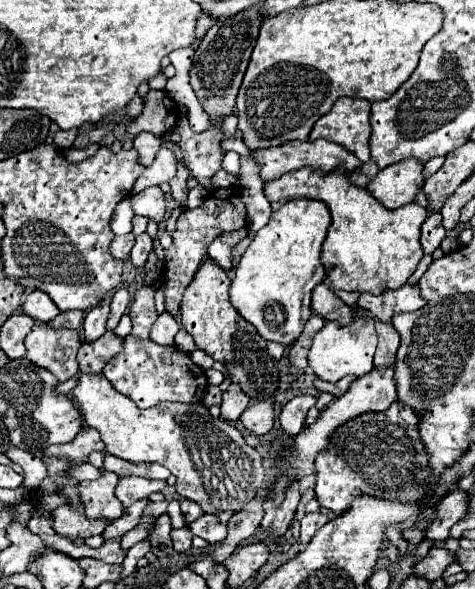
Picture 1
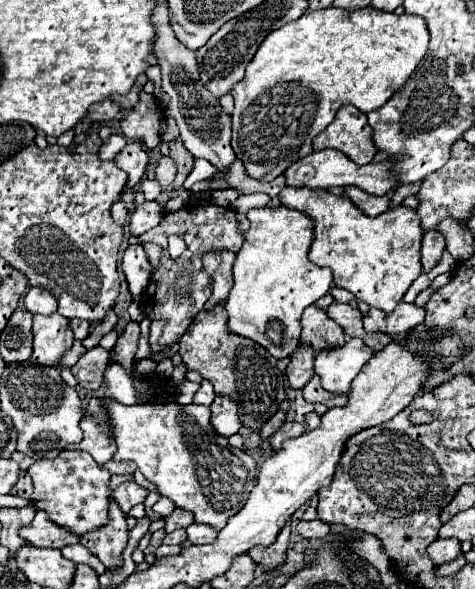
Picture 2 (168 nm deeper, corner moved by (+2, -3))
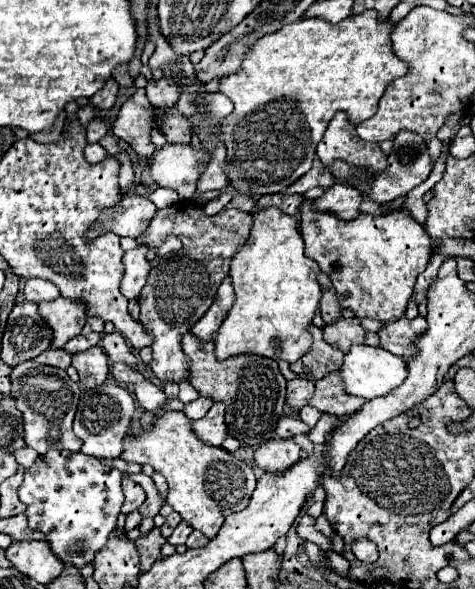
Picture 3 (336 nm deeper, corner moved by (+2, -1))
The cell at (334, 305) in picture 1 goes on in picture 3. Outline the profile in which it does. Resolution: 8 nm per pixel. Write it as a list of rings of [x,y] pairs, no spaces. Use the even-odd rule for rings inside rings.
[[[310,324],[308,332],[312,336],[310,350],[298,362],[290,364],[290,368],[296,372],[296,376],[308,378],[308,380],[320,380],[328,372],[340,370],[340,362],[344,358],[344,352],[338,346],[332,346],[324,340],[322,328]]]

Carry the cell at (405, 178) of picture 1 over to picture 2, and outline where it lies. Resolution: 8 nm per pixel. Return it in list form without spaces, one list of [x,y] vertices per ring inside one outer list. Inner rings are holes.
[[[356,186],[344,188],[344,198],[350,198],[350,202],[354,202],[354,206],[358,206],[366,216],[378,216],[386,212],[392,194],[394,192],[388,192],[386,196],[372,196],[372,194],[366,194],[364,190],[358,190]]]

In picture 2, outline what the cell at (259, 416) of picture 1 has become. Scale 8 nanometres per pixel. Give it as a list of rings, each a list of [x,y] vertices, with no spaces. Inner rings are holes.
[[[280,410],[278,414],[274,414],[274,416],[260,428],[260,436],[262,436],[262,438],[270,438],[284,422],[286,422],[286,412]]]

